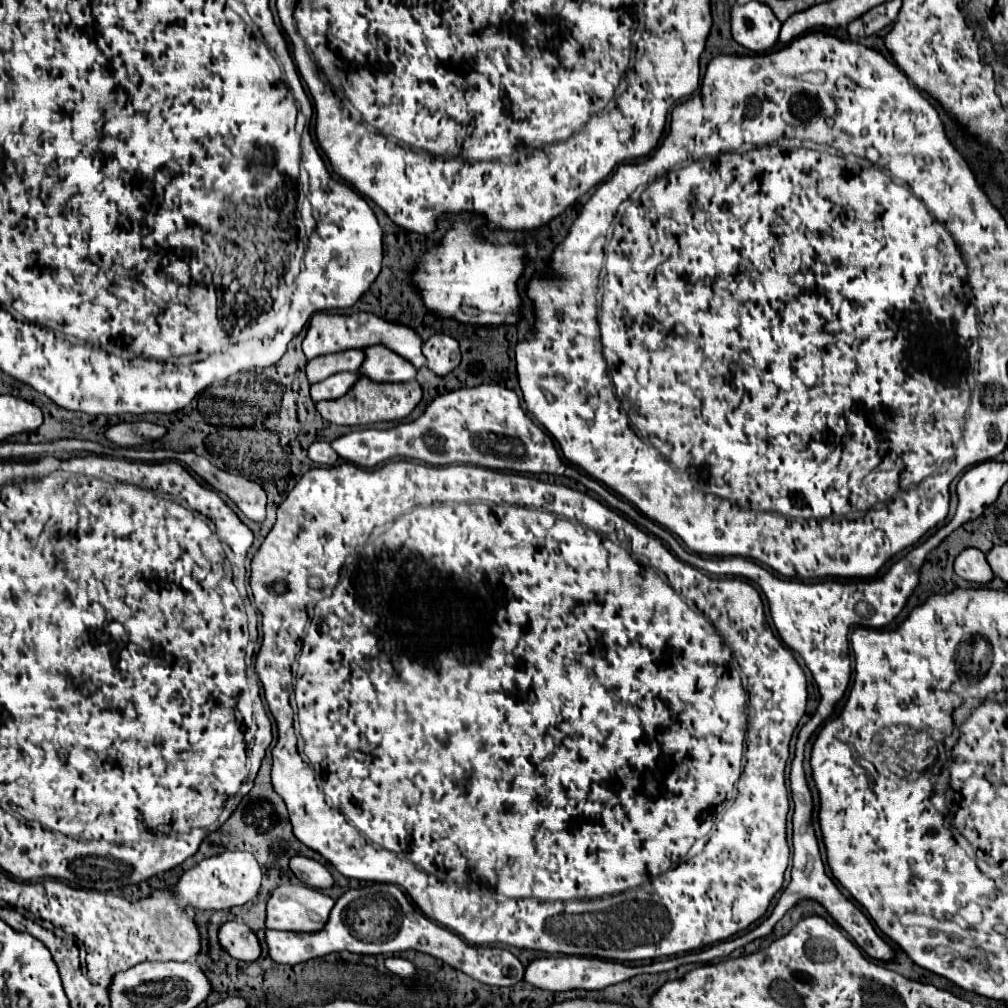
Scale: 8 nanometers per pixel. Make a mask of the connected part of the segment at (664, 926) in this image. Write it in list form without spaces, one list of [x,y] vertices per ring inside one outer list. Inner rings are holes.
[[[344,461],[344,463],[340,463],[340,465],[338,465],[338,467],[316,467],[316,469],[310,469],[310,471],[308,471],[308,473],[306,473],[306,475],[304,475],[304,477],[302,477],[302,479],[300,479],[300,481],[298,481],[298,483],[296,483],[296,487],[294,487],[294,489],[292,489],[292,491],[290,491],[290,493],[288,493],[288,497],[286,497],[286,499],[284,499],[284,503],[282,503],[282,505],[280,505],[280,507],[278,507],[278,519],[276,519],[276,523],[274,523],[274,527],[272,527],[272,531],[270,531],[270,533],[268,533],[268,537],[266,537],[266,539],[264,539],[264,543],[262,543],[262,545],[260,545],[260,549],[258,549],[258,551],[256,551],[256,555],[254,555],[254,559],[252,559],[252,571],[250,571],[250,587],[252,587],[252,595],[254,595],[254,603],[256,603],[256,607],[258,607],[258,611],[260,611],[260,613],[262,613],[262,645],[260,645],[260,651],[258,651],[258,655],[256,655],[256,675],[258,675],[258,679],[260,679],[260,683],[262,683],[262,689],[264,689],[264,697],[266,697],[266,703],[268,703],[268,709],[270,709],[270,713],[272,713],[272,715],[274,715],[274,719],[276,719],[276,725],[278,725],[278,743],[276,743],[276,747],[274,747],[274,749],[272,749],[272,757],[274,757],[274,765],[272,765],[272,783],[274,783],[274,791],[276,791],[276,793],[278,793],[278,795],[280,795],[280,797],[282,797],[282,799],[284,799],[284,803],[286,803],[286,807],[288,807],[288,813],[290,813],[290,823],[292,823],[292,829],[294,829],[294,835],[296,835],[296,839],[298,839],[298,841],[302,841],[302,843],[304,843],[304,845],[306,845],[306,847],[310,847],[310,849],[314,849],[314,851],[316,851],[316,853],[320,853],[320,855],[322,855],[322,857],[324,857],[324,859],[326,859],[326,861],[328,861],[328,863],[332,863],[332,867],[334,867],[334,869],[336,869],[336,871],[340,871],[340,873],[342,873],[342,875],[344,875],[344,877],[352,877],[352,879],[358,879],[358,881],[372,881],[372,883],[394,883],[394,885],[398,885],[398,887],[402,887],[402,889],[406,889],[406,891],[408,891],[408,895],[410,895],[410,897],[412,897],[412,899],[414,899],[414,903],[416,903],[416,905],[418,905],[418,907],[420,907],[420,909],[422,909],[422,913],[424,913],[424,915],[426,915],[426,917],[430,917],[430,919],[432,919],[432,921],[436,921],[436,923],[440,923],[440,925],[444,925],[444,927],[446,927],[446,929],[450,929],[450,931],[452,931],[452,933],[454,933],[454,935],[458,935],[458,937],[462,937],[462,939],[464,939],[464,941],[468,941],[468,943],[472,943],[472,945],[486,945],[486,943],[488,943],[488,945],[510,945],[510,947],[518,947],[518,949],[536,949],[536,951],[546,951],[546,953],[564,953],[564,955],[584,955],[584,957],[600,957],[600,959],[610,959],[610,961],[644,961],[644,959],[658,959],[658,957],[672,957],[672,955],[680,955],[680,953],[688,953],[688,951],[694,951],[694,949],[704,949],[704,947],[708,947],[708,945],[712,945],[712,943],[716,943],[716,941],[724,941],[724,939],[728,939],[728,937],[732,937],[732,935],[734,935],[734,933],[738,933],[738,931],[744,931],[744,929],[746,929],[746,927],[750,927],[750,925],[752,925],[752,923],[754,923],[754,921],[758,921],[758,919],[760,919],[760,917],[762,917],[762,915],[764,915],[764,913],[766,913],[766,909],[768,909],[768,905],[770,905],[770,901],[772,901],[772,897],[774,897],[774,895],[776,895],[776,893],[778,893],[778,889],[780,889],[780,887],[782,887],[782,881],[784,881],[784,871],[786,871],[786,868],[787,868],[787,866],[788,866],[788,863],[789,863],[789,859],[790,859],[790,849],[789,849],[789,846],[788,846],[788,841],[786,841],[786,815],[788,815],[788,809],[790,809],[790,795],[788,795],[788,789],[786,789],[786,781],[784,781],[784,769],[786,769],[786,761],[788,761],[788,757],[790,757],[790,739],[792,739],[792,733],[794,733],[794,729],[796,729],[796,725],[798,725],[798,723],[800,723],[800,719],[802,719],[802,715],[804,715],[804,713],[806,713],[806,697],[808,697],[808,693],[806,693],[806,675],[804,675],[804,671],[802,671],[802,667],[800,667],[800,665],[798,665],[798,661],[796,661],[796,659],[794,659],[794,655],[792,655],[792,653],[790,653],[790,651],[788,651],[788,649],[786,649],[786,647],[784,647],[784,645],[782,645],[782,643],[780,643],[780,641],[778,641],[778,639],[776,639],[776,637],[774,637],[774,633],[772,633],[772,629],[770,629],[770,625],[768,625],[768,623],[766,623],[766,617],[764,617],[764,605],[762,605],[762,599],[760,599],[760,595],[758,595],[758,591],[756,591],[756,589],[754,589],[754,587],[752,587],[752,585],[750,585],[750,583],[746,583],[746,581],[742,581],[742,579],[720,579],[720,577],[716,577],[716,579],[712,579],[712,577],[710,577],[710,575],[706,575],[706,573],[702,573],[702,571],[700,571],[700,569],[694,569],[694,567],[692,567],[692,565],[688,565],[688,563],[684,563],[684,561],[680,561],[680,559],[676,559],[676,557],[674,557],[674,554],[673,554],[673,553],[672,553],[672,552],[671,552],[671,551],[670,551],[670,550],[669,550],[669,549],[668,549],[668,548],[667,548],[667,547],[664,547],[664,545],[662,545],[662,540],[661,540],[661,539],[658,539],[658,538],[657,538],[657,537],[656,537],[656,536],[654,536],[654,535],[646,535],[646,533],[644,533],[644,531],[640,531],[640,529],[638,529],[638,527],[636,527],[636,525],[632,525],[632,523],[630,523],[630,521],[628,521],[628,519],[626,519],[626,517],[624,517],[624,515],[620,515],[620,513],[616,513],[616,511],[614,511],[614,509],[610,509],[610,507],[606,507],[606,505],[602,505],[602,503],[600,503],[600,501],[596,501],[596,499],[592,499],[592,497],[590,497],[590,495],[586,495],[586,493],[580,493],[580,491],[577,491],[577,490],[574,490],[574,489],[571,489],[571,488],[568,488],[568,487],[566,487],[566,486],[564,486],[564,485],[558,485],[558,484],[554,484],[554,483],[549,483],[549,482],[543,482],[543,481],[539,481],[539,480],[538,480],[538,479],[537,479],[537,478],[535,478],[535,477],[530,477],[530,476],[526,476],[526,475],[524,475],[524,474],[518,474],[518,473],[498,473],[498,471],[492,471],[492,469],[484,469],[484,467],[474,467],[474,465],[450,465],[450,467],[430,467],[430,465],[422,465],[422,463],[408,463],[408,461],[398,461],[398,463],[388,463],[388,465],[386,465],[386,467],[382,467],[382,469],[376,469],[376,471],[366,471],[366,469],[360,469],[360,467],[356,467],[356,465],[352,465],[352,463],[346,463],[346,461]],[[310,577],[318,577],[318,579],[322,579],[322,583],[324,583],[324,587],[322,587],[322,589],[320,589],[320,591],[316,591],[316,589],[310,589],[310,585],[308,585],[308,579],[310,579]],[[314,601],[316,601],[316,607],[314,607],[314,619],[312,619],[312,623],[310,623],[310,625],[308,625],[308,629],[306,629],[306,619],[308,619],[308,607],[310,607],[310,603],[314,603]],[[302,643],[304,643],[304,647],[308,647],[308,653],[312,653],[312,651],[314,651],[314,653],[316,653],[316,651],[318,651],[318,647],[320,647],[320,651],[318,651],[318,653],[320,653],[320,677],[318,677],[318,679],[314,679],[314,677],[310,677],[310,675],[306,675],[306,669],[302,669],[302,665],[300,665],[300,667],[298,667],[298,673],[296,673],[296,679],[294,679],[294,677],[292,677],[292,663],[294,663],[294,661],[296,661],[296,655],[298,655],[298,653],[300,653],[300,647],[302,647]],[[292,679],[294,679],[294,699],[296,699],[296,707],[298,707],[298,719],[300,719],[300,735],[302,735],[302,737],[304,737],[304,739],[308,739],[308,741],[306,741],[306,743],[308,743],[308,745],[306,745],[306,749],[304,749],[304,751],[306,751],[306,755],[308,755],[308,761],[310,761],[310,763],[306,763],[306,761],[302,761],[302,757],[300,757],[300,753],[298,753],[298,747],[296,747],[296,733],[294,733],[294,727],[292,727],[292,705],[290,705],[290,685],[292,685]],[[734,783],[736,783],[736,793],[738,793],[738,799],[732,799],[732,807],[728,807],[728,811],[724,811],[724,815],[720,815],[720,819],[716,819],[716,813],[718,813],[718,807],[720,807],[720,803],[724,803],[724,801],[726,801],[726,795],[728,795],[728,793],[730,793],[730,791],[732,791],[732,787],[734,787]],[[706,835],[708,835],[708,839],[704,839],[704,841],[702,841],[702,843],[704,843],[704,847],[702,847],[702,849],[700,849],[700,851],[692,851],[692,857],[690,857],[690,859],[686,859],[686,855],[688,855],[688,853],[690,853],[690,849],[692,849],[692,845],[694,845],[694,843],[696,843],[696,841],[698,841],[698,839],[702,839],[702,837],[706,837]]]

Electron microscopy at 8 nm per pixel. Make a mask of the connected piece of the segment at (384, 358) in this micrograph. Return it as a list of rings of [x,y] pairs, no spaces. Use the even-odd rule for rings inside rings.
[[[384,347],[364,349],[364,361],[358,373],[376,383],[402,383],[416,377],[416,369],[410,363],[404,363],[394,351]]]

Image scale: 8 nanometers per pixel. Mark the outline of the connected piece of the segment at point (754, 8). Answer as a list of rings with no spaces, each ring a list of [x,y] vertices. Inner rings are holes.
[[[746,3],[746,5],[736,5],[732,9],[732,39],[754,51],[754,53],[764,53],[768,51],[776,41],[780,33],[780,21],[764,7],[764,3]]]

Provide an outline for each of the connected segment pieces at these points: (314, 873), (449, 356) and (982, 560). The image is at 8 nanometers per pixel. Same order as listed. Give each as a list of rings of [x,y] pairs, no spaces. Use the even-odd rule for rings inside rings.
[[[294,855],[290,859],[290,869],[304,885],[314,887],[314,889],[328,889],[334,883],[332,875],[328,873],[328,869],[322,863],[302,857],[302,855]]]
[[[432,335],[422,345],[422,353],[426,357],[426,367],[440,377],[448,375],[452,369],[460,365],[458,341],[448,335]]]
[[[964,549],[954,563],[954,571],[970,581],[970,583],[978,583],[978,585],[986,585],[994,579],[994,573],[986,561],[986,555],[980,549]]]

